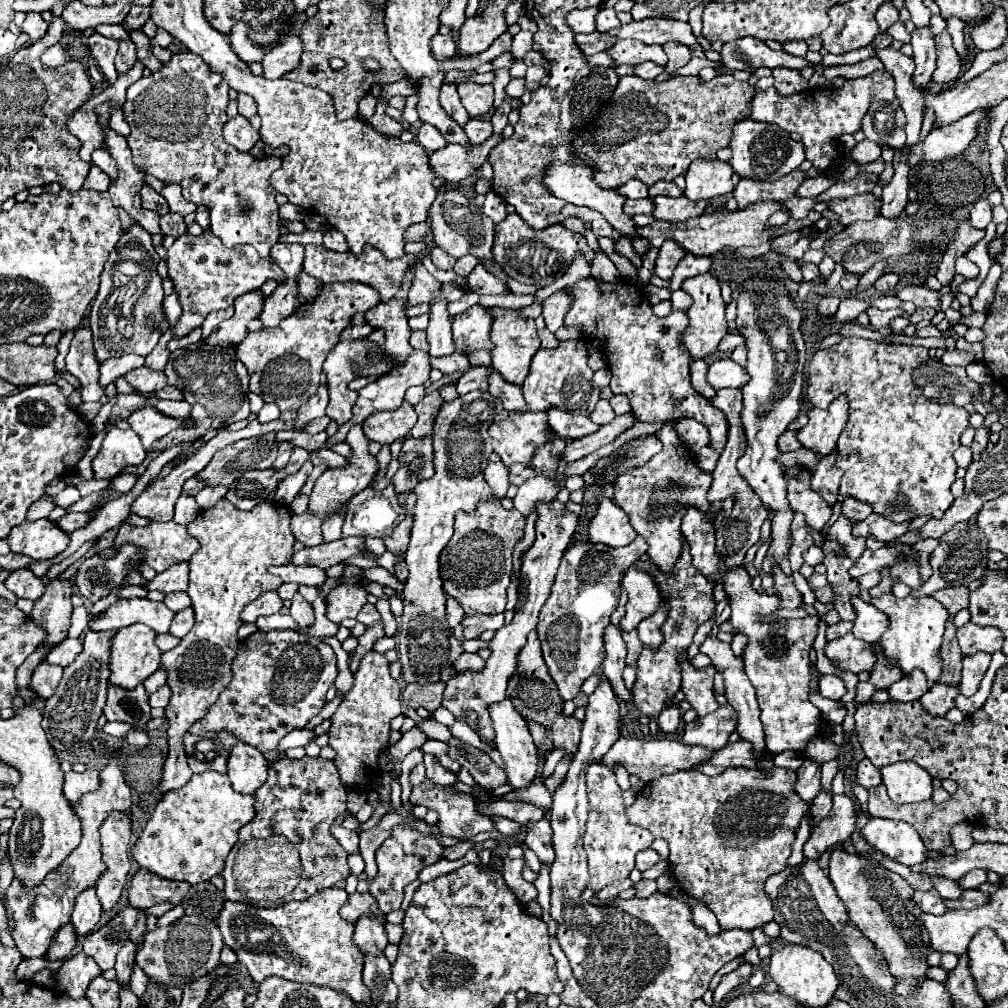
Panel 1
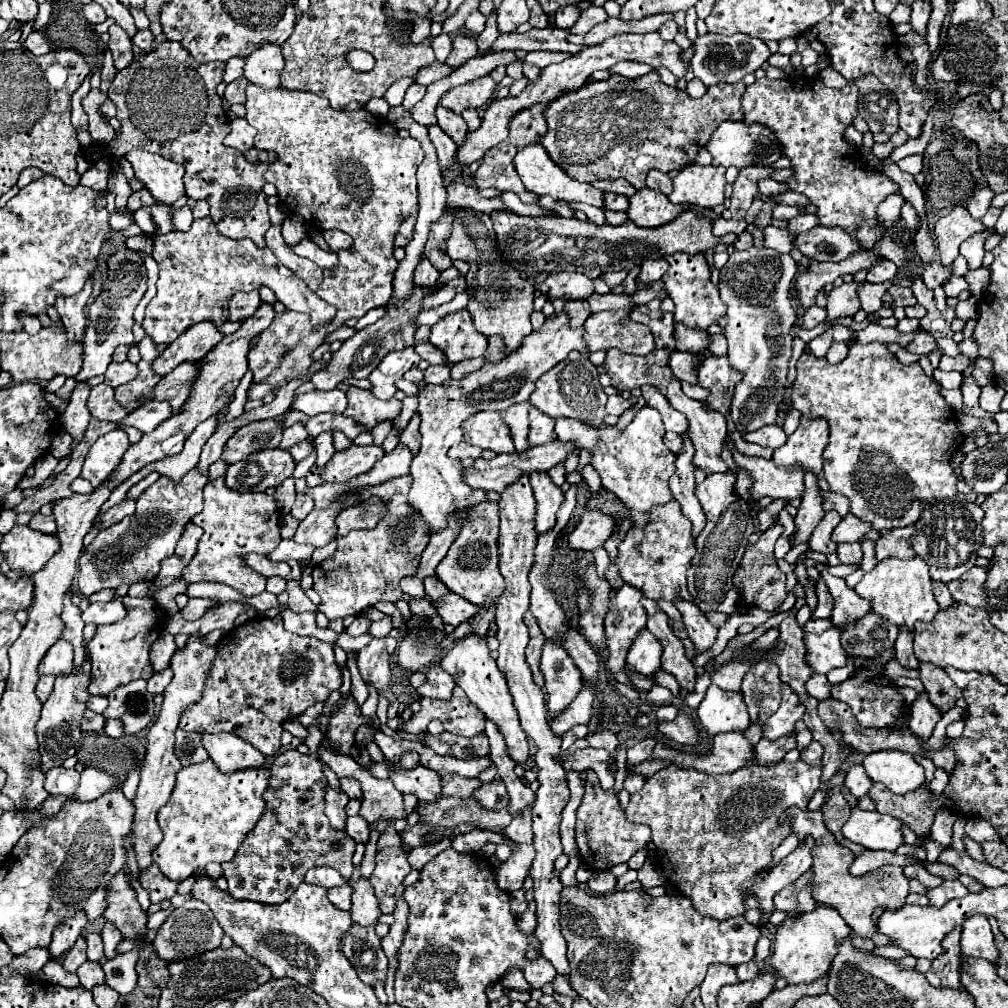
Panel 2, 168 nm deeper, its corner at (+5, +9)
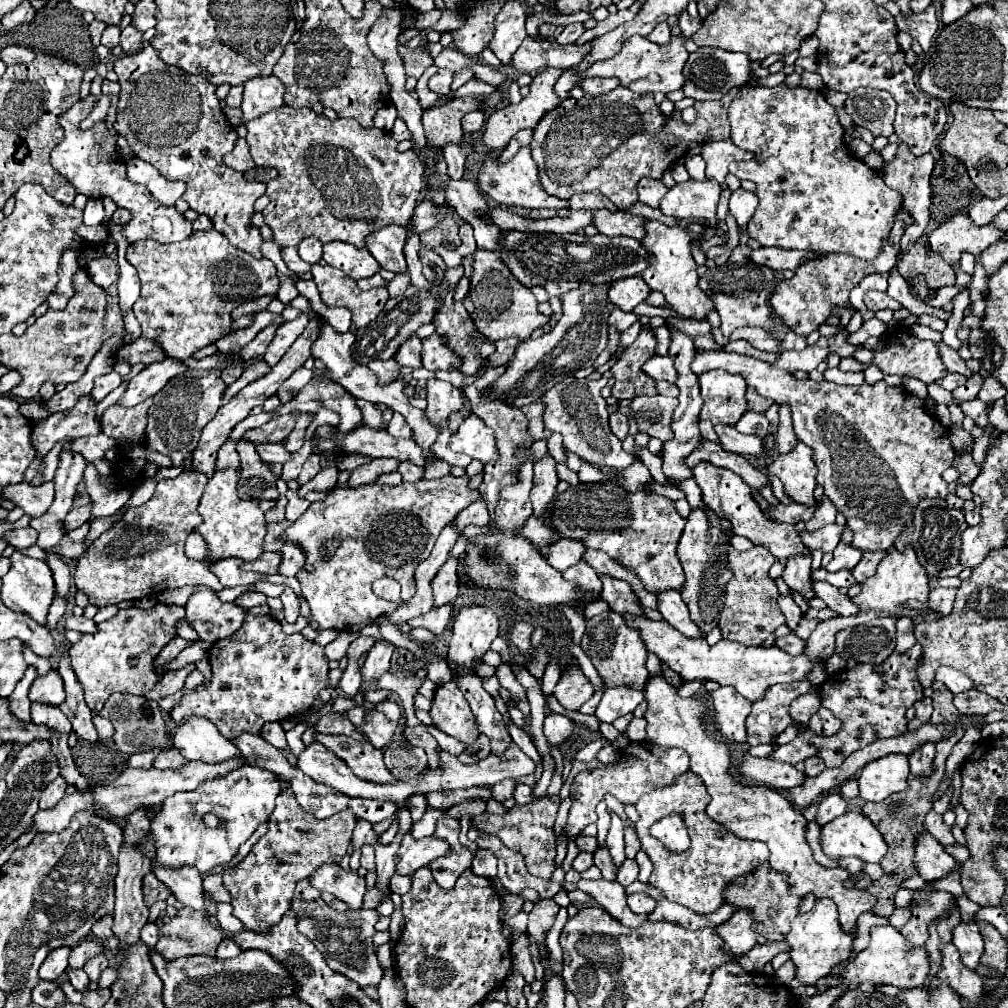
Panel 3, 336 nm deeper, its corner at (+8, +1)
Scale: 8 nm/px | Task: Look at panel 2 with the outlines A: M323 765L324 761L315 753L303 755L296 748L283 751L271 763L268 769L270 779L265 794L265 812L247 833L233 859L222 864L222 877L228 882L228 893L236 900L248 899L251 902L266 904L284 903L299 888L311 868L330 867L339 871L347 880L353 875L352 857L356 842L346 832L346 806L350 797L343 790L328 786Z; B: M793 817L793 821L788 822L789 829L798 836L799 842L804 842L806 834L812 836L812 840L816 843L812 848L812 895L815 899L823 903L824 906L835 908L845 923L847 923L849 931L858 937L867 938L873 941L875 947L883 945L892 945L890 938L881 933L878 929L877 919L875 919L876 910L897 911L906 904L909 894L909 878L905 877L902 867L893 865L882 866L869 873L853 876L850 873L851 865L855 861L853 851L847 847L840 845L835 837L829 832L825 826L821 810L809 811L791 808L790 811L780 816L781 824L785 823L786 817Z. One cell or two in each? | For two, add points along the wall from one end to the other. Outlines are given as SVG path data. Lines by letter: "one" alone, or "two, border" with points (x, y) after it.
A: two, border (328, 786), (323, 792), (324, 814), (333, 829), (345, 832)
B: one

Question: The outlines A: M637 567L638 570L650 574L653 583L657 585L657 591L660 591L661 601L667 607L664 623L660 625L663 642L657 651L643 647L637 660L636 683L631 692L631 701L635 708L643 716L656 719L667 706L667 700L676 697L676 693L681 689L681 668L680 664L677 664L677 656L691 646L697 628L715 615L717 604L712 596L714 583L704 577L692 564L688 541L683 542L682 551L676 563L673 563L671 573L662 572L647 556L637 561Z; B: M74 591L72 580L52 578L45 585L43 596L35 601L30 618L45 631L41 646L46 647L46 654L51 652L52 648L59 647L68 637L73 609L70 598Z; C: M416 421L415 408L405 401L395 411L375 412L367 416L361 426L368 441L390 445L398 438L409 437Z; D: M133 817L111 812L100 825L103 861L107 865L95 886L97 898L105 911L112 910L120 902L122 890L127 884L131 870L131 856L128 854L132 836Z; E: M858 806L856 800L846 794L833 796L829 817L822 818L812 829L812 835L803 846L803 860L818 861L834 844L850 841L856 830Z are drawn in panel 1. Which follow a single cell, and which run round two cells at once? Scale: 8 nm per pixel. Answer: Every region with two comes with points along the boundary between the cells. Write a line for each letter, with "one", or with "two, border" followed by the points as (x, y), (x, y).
A: one
B: one
C: one
D: one
E: one

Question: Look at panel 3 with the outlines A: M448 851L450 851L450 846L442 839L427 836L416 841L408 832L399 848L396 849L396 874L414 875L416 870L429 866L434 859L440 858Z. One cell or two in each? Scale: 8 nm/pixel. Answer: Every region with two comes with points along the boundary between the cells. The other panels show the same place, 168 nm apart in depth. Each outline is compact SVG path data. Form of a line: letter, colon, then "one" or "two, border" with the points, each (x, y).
A: one

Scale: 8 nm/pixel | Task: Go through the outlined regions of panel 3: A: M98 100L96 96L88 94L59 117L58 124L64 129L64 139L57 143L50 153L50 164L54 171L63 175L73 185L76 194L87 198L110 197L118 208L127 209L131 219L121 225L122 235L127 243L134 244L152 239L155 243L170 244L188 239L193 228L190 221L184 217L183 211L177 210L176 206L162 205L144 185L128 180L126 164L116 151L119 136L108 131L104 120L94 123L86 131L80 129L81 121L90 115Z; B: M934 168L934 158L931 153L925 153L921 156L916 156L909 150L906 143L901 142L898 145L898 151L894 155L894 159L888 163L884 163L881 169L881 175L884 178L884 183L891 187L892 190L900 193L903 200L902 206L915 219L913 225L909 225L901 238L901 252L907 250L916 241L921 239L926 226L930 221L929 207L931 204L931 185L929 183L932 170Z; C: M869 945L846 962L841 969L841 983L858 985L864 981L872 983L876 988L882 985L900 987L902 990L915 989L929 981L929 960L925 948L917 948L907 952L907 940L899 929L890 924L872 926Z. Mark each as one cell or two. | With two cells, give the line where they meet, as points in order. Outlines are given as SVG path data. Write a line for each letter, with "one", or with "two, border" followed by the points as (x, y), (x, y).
A: one
B: one
C: one

